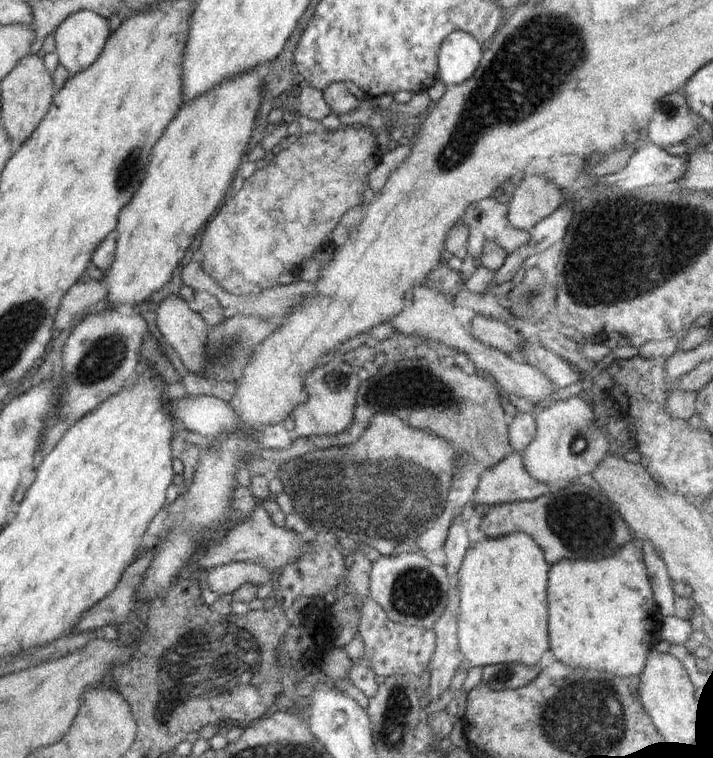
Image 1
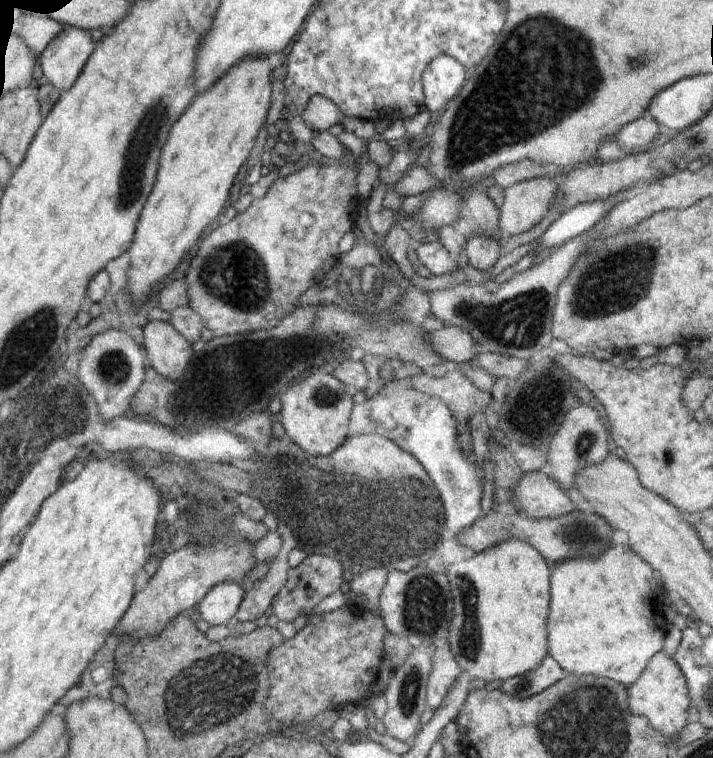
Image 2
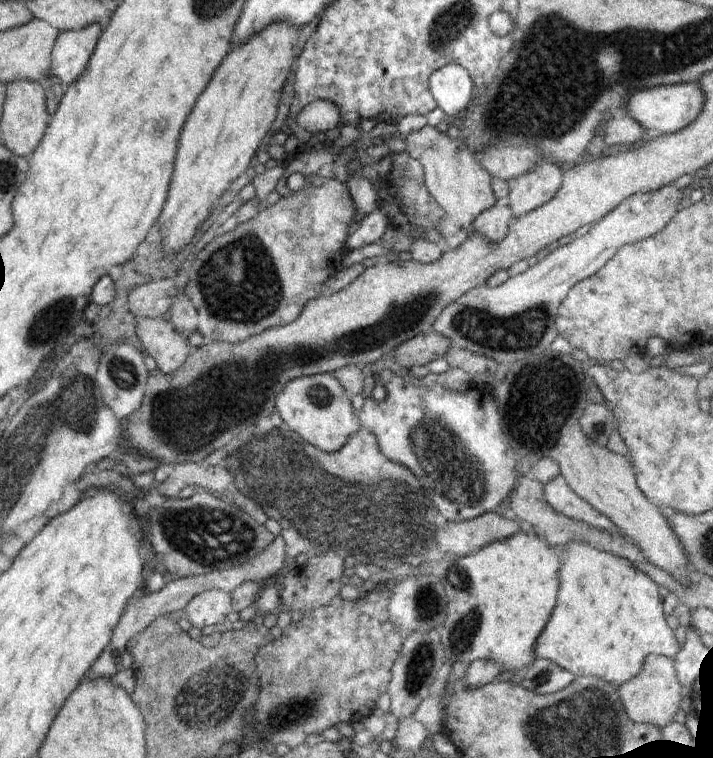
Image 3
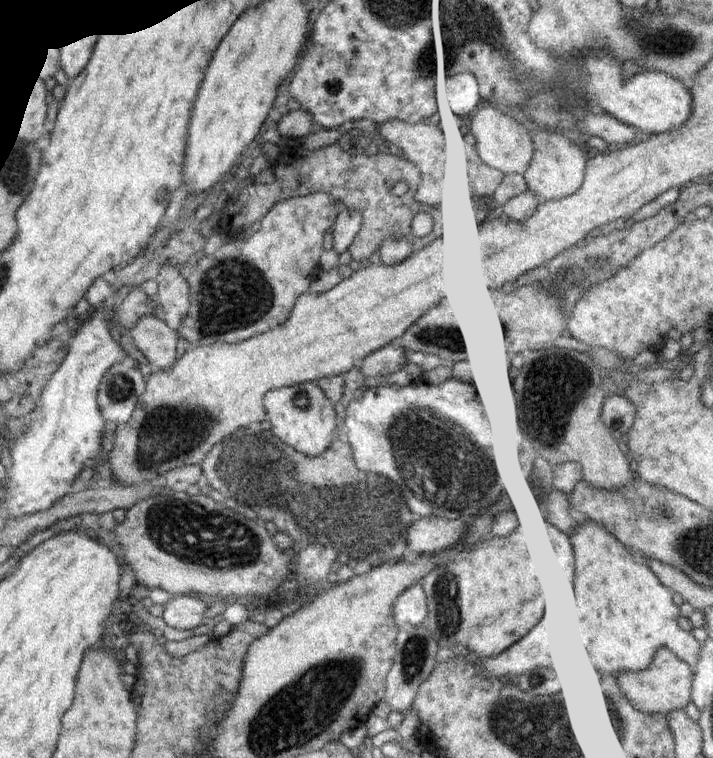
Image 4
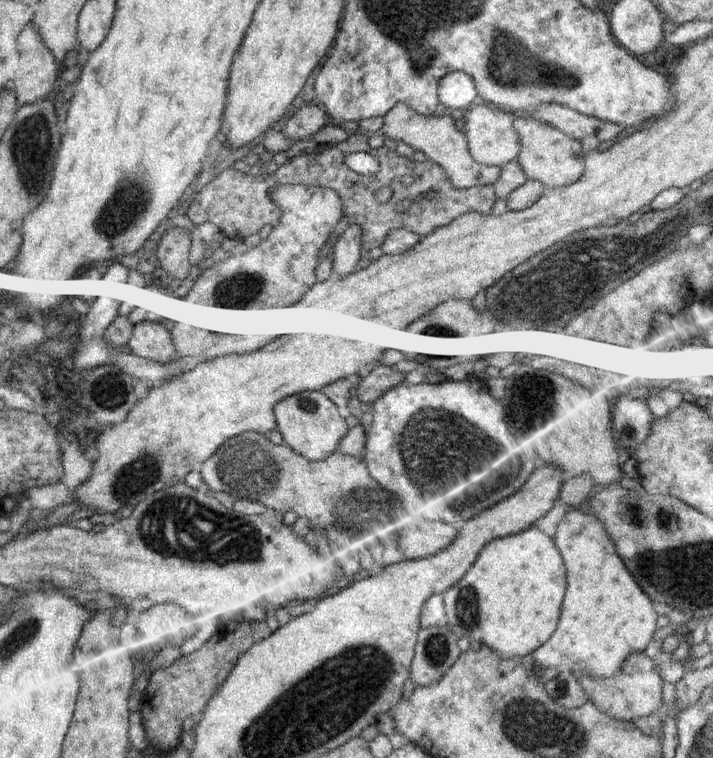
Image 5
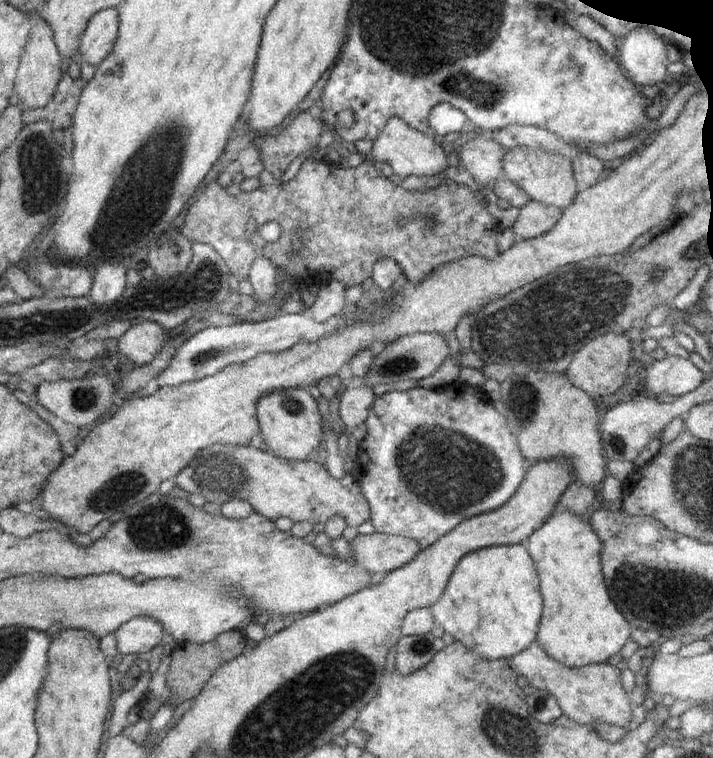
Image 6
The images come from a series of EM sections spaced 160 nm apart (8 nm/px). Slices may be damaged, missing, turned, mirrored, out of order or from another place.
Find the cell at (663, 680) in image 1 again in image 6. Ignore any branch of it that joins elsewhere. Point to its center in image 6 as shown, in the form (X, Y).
(591, 695)

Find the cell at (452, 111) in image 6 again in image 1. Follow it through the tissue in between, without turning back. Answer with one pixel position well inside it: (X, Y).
(460, 57)

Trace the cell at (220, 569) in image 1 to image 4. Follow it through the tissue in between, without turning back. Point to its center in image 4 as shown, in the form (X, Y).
(184, 612)

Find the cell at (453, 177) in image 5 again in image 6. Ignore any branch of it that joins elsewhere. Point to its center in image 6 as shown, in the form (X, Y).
(409, 152)

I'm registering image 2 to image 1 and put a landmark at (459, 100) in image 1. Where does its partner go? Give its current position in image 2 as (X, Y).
(443, 116)

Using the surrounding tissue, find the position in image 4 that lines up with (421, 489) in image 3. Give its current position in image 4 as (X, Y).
(407, 492)

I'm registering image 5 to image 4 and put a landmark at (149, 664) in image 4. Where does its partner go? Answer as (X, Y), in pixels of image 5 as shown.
(150, 666)

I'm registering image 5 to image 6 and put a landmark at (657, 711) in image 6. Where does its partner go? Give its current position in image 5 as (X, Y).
(684, 697)

